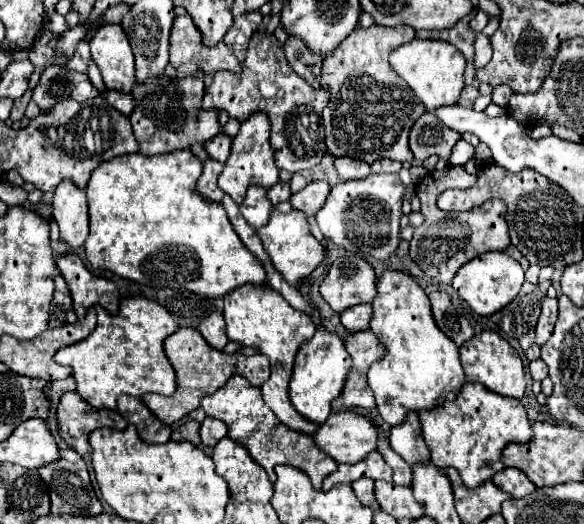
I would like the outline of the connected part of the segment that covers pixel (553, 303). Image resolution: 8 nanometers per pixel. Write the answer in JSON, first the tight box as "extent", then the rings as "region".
{"extent":[536,297,558,345],"region":[[[546,297],[542,301],[542,315],[536,325],[536,345],[544,345],[548,341],[548,337],[552,335],[556,317],[558,317],[558,299]]]}

